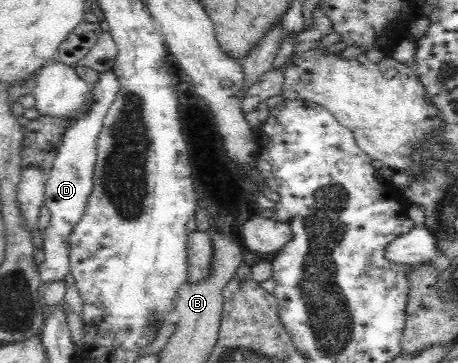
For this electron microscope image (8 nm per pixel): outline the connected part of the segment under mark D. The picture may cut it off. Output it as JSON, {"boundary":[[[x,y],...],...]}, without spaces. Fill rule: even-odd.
{"boundary":[[[113,70],[97,72],[97,81],[88,90],[92,105],[84,118],[78,120],[66,131],[62,132],[62,142],[58,148],[58,154],[52,162],[52,168],[47,173],[45,192],[42,204],[50,212],[48,227],[43,231],[42,242],[44,244],[45,260],[39,264],[39,273],[42,282],[56,282],[64,280],[71,272],[69,265],[69,249],[67,240],[72,234],[73,226],[80,222],[85,213],[88,197],[93,191],[93,178],[97,159],[97,138],[104,126],[104,118],[109,106],[116,98],[121,84]]]}

